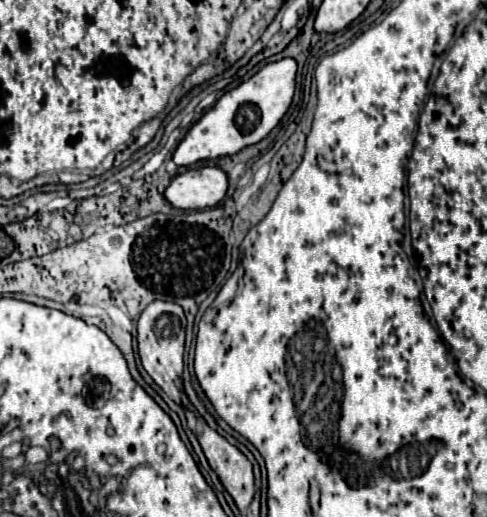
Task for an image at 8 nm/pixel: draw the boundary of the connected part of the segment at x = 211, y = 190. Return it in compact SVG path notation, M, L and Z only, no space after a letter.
M205 166L175 176L165 190L165 198L181 210L205 210L225 198L227 186L227 174L221 168Z

